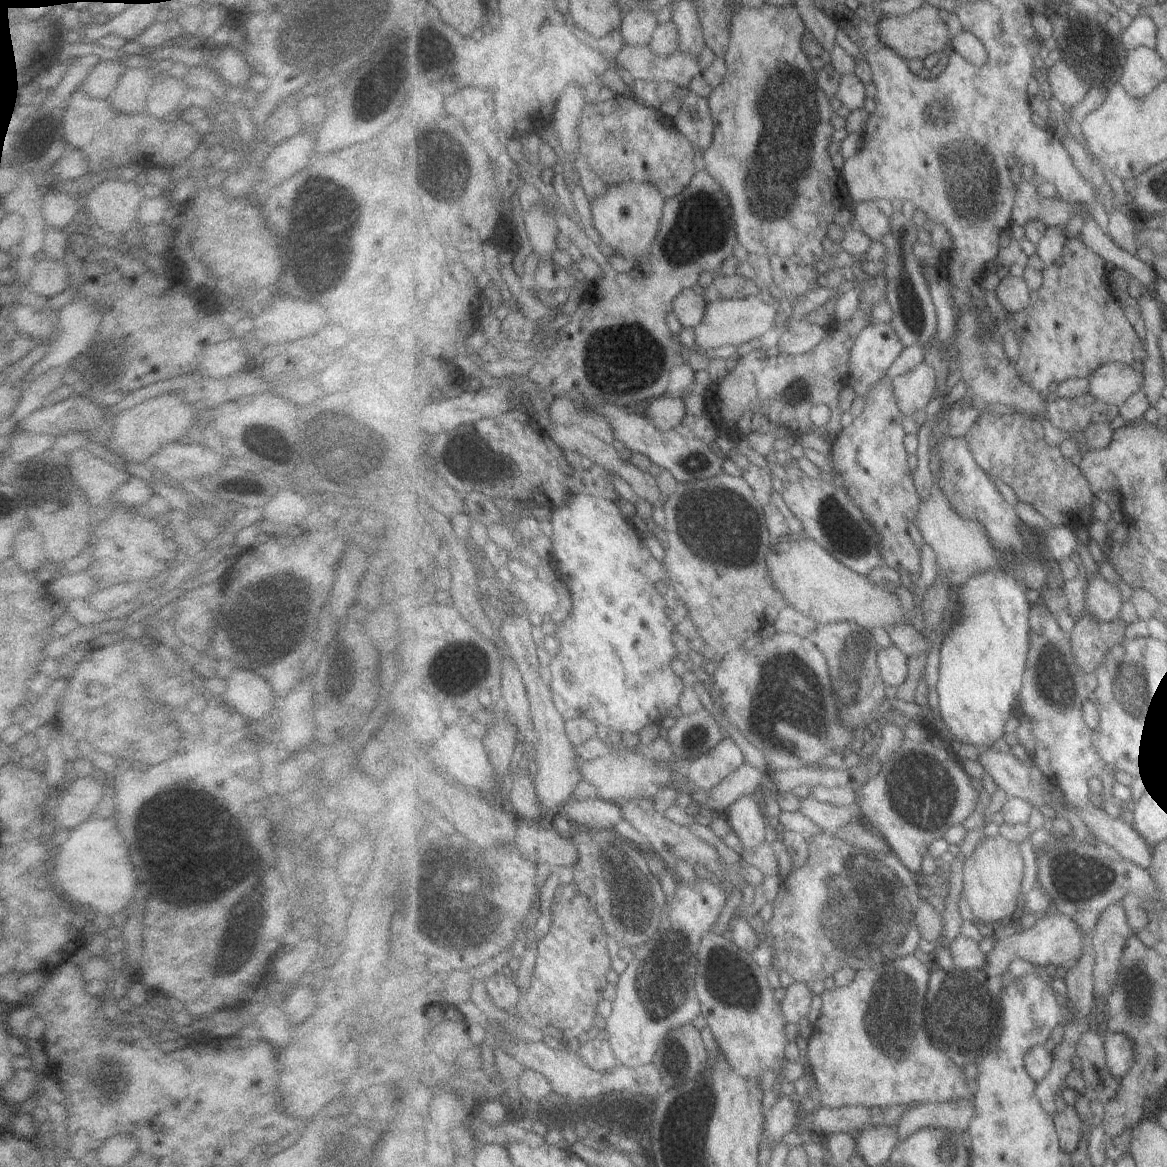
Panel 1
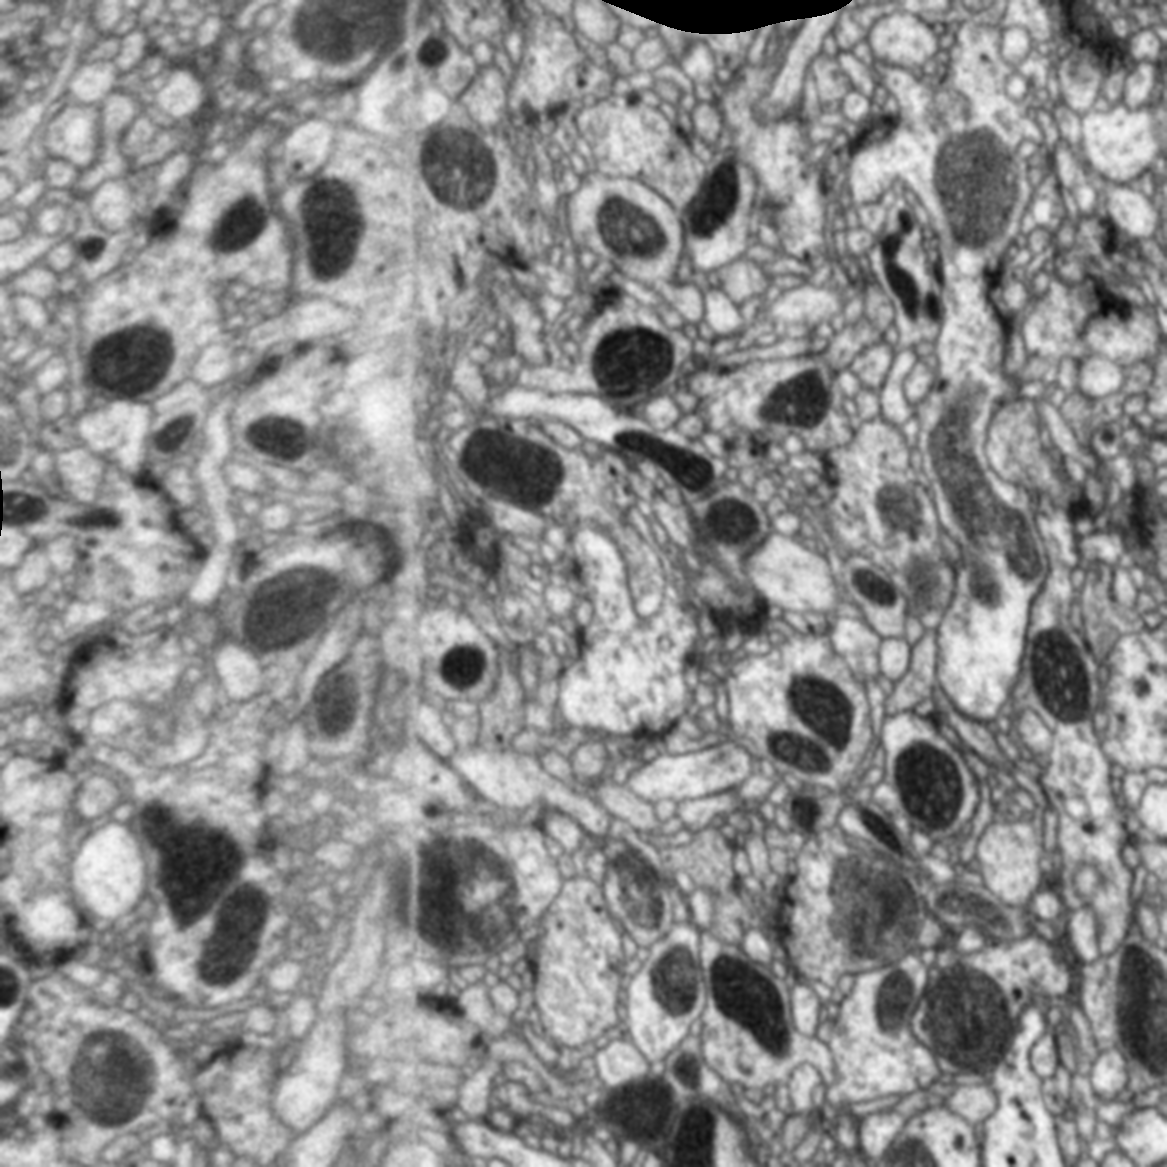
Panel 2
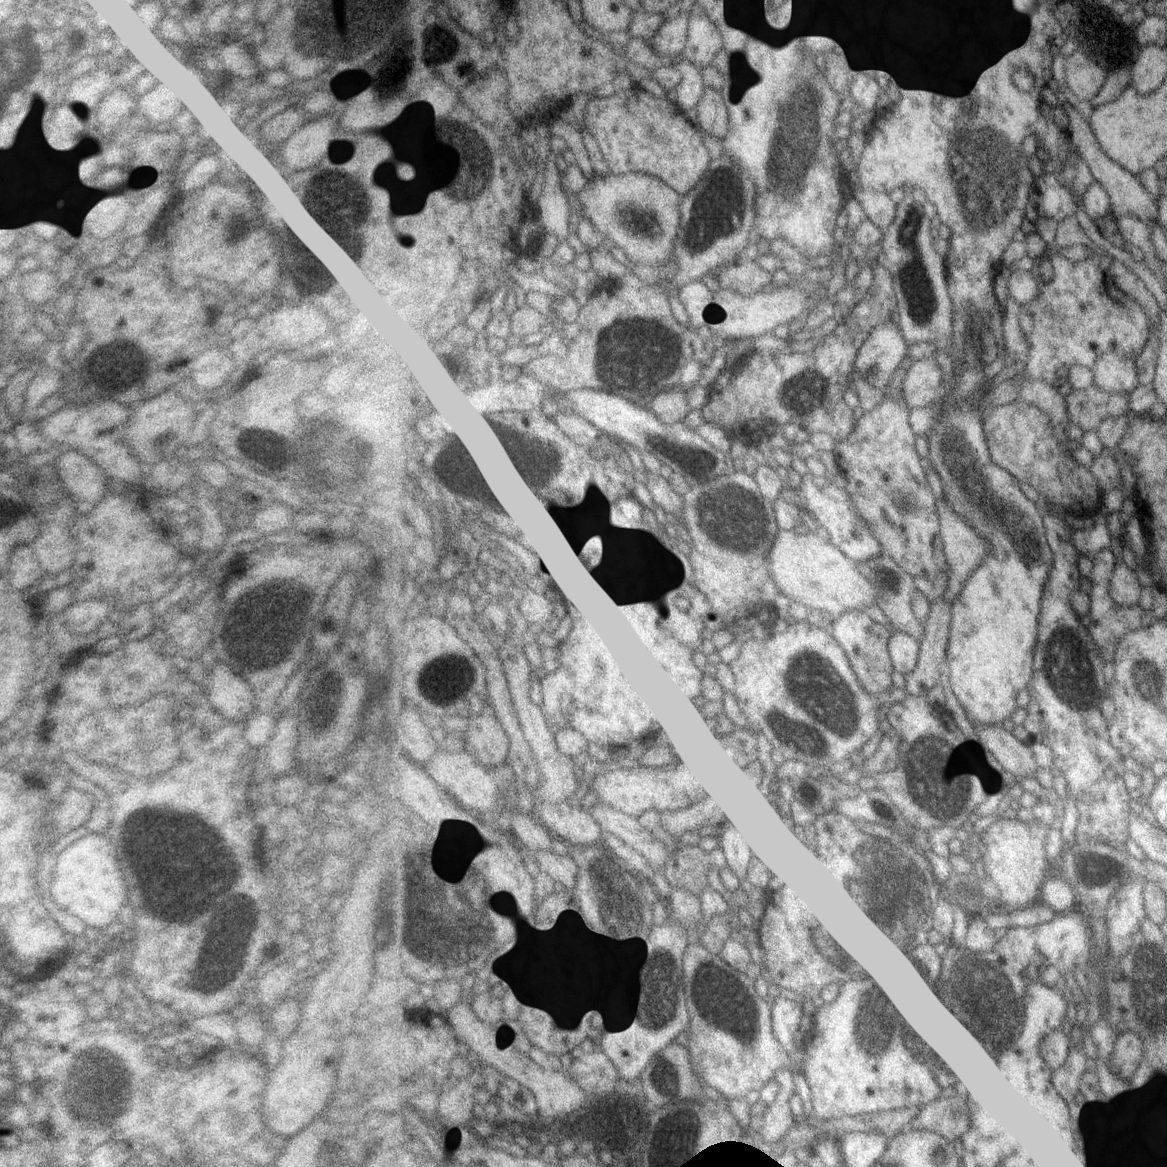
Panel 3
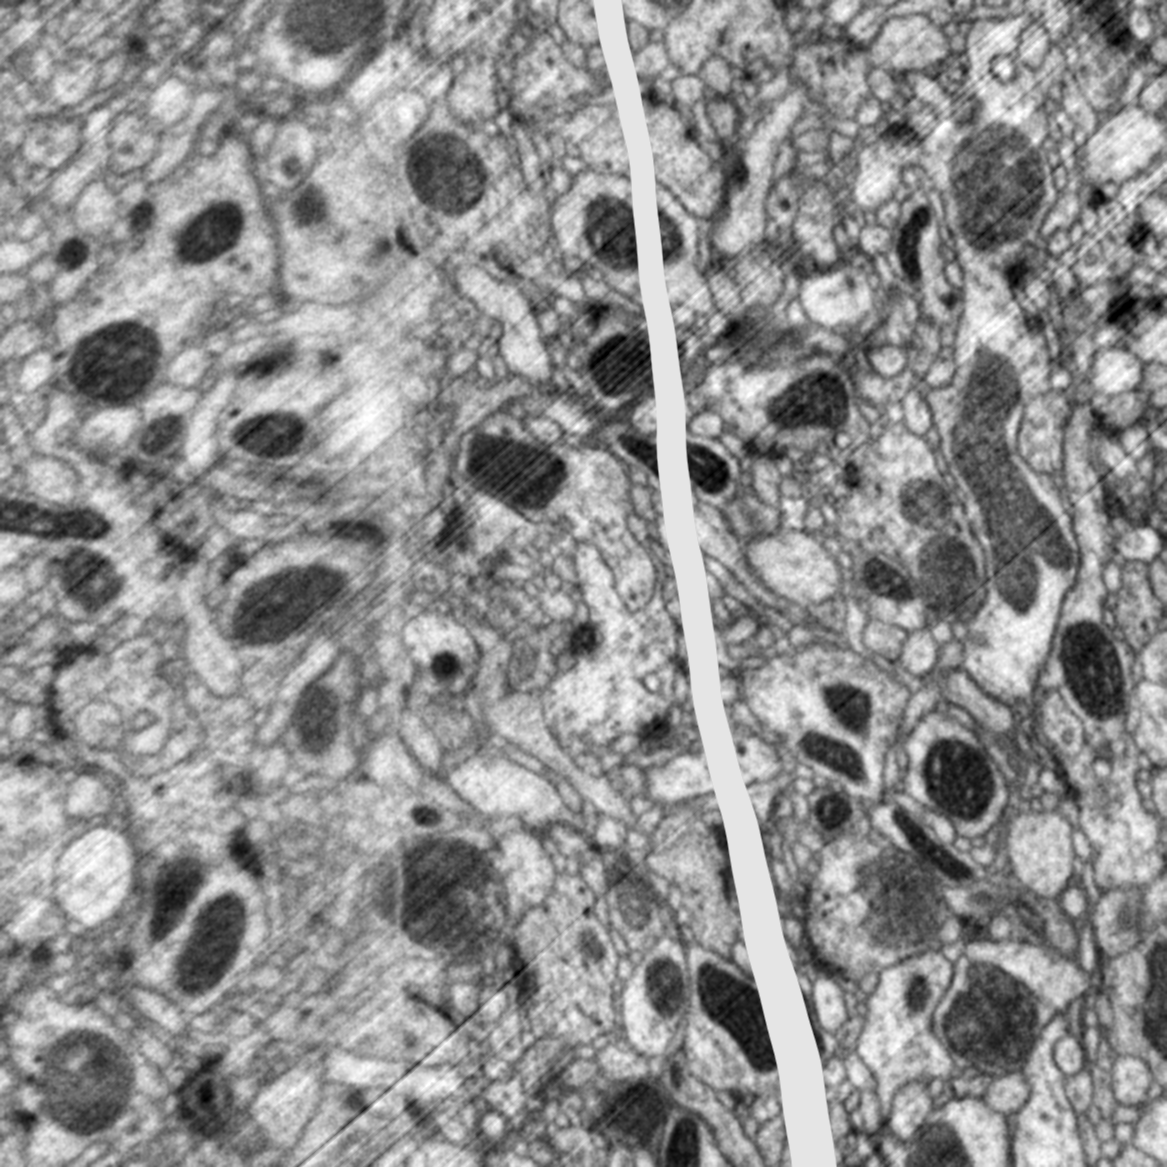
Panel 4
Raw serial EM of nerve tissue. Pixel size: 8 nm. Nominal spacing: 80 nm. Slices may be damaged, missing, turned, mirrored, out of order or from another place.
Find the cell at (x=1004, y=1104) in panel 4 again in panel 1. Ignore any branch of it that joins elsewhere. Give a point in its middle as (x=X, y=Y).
(x=957, y=1115)

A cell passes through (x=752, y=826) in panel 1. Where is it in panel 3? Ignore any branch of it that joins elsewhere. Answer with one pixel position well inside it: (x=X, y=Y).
(x=736, y=840)

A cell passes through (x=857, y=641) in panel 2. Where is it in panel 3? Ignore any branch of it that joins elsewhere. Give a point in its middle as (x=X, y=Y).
(x=868, y=642)

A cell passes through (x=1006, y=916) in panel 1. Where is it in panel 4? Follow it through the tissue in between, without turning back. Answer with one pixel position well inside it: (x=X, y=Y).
(x=1041, y=850)

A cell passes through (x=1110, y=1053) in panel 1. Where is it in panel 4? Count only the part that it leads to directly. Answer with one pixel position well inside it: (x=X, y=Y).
(x=1132, y=1077)

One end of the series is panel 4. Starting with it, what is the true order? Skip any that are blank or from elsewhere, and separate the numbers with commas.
4, 2, 3, 1

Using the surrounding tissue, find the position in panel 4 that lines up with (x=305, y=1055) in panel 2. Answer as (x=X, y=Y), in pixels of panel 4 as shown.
(x=289, y=1058)

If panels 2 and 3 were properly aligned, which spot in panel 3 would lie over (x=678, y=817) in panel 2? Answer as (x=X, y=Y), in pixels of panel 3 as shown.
(x=662, y=829)

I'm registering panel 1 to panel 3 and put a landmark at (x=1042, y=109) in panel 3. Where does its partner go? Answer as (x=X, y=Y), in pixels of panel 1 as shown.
(x=1032, y=117)

